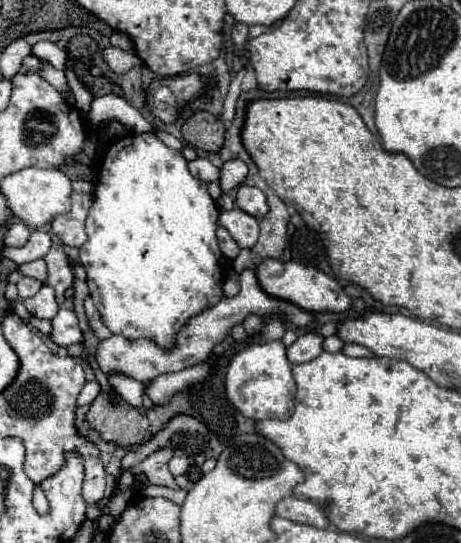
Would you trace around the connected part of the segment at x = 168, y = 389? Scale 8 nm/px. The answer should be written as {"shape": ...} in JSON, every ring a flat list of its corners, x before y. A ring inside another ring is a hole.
{"shape":[[204,361,204,363,192,365,188,369,182,369,178,373,158,375,144,387,144,395,148,395,154,405,166,405,170,401,170,397,174,397,182,389,202,383,210,375,210,371,212,371,212,363]]}

